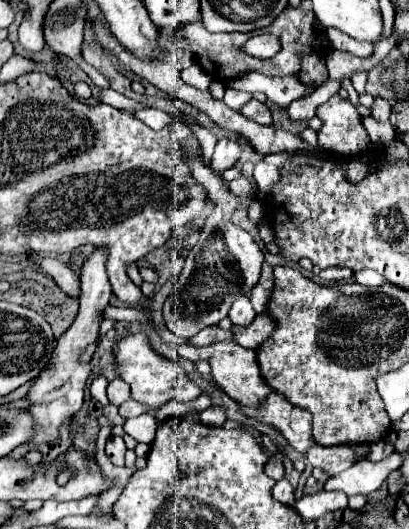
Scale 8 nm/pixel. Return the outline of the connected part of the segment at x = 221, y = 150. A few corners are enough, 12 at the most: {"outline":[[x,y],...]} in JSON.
{"outline":[[233,137],[219,139],[211,171],[223,173],[241,155]]}

